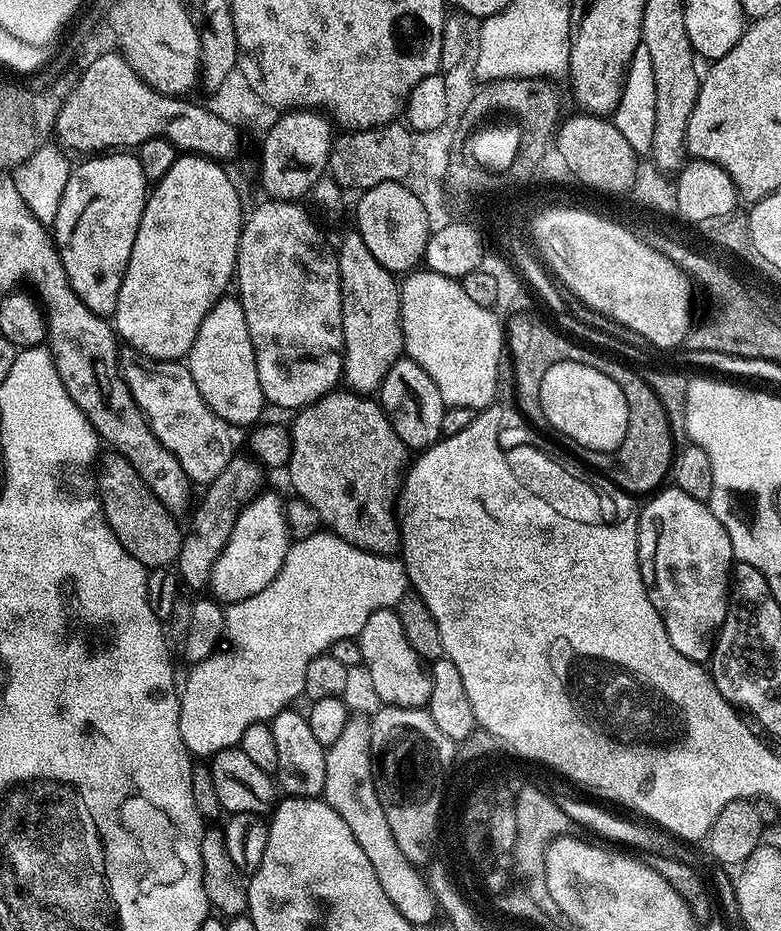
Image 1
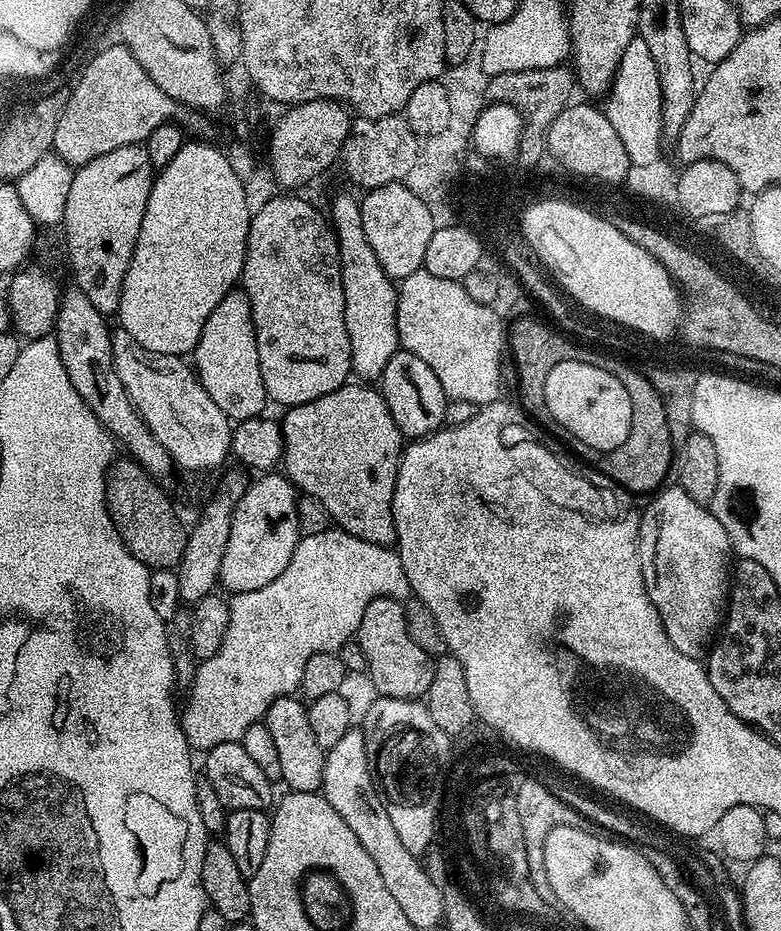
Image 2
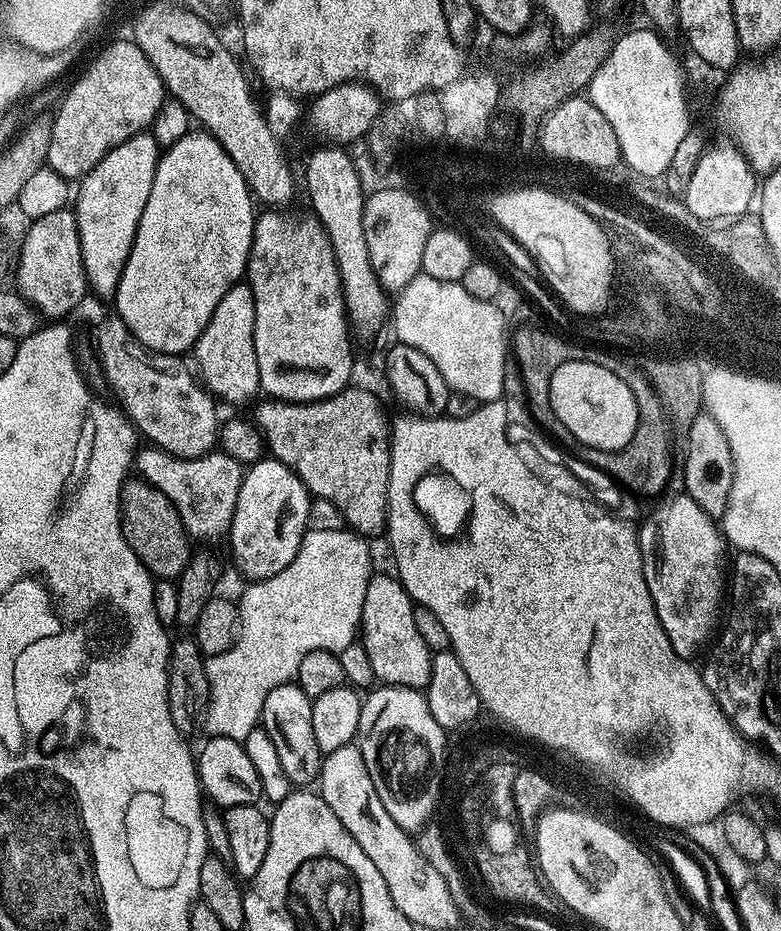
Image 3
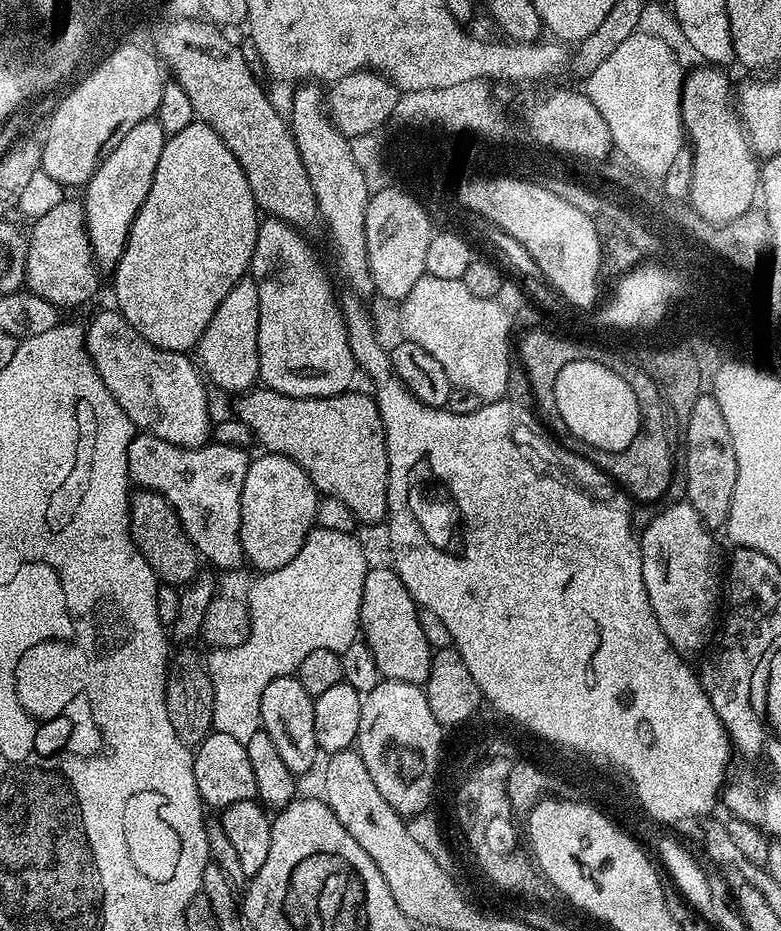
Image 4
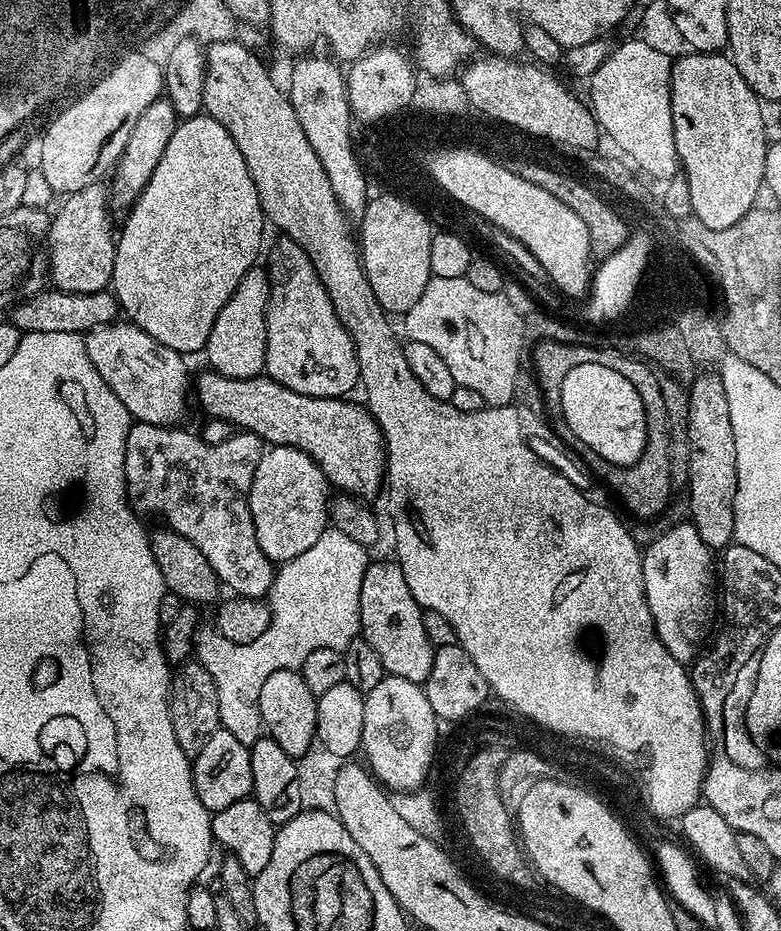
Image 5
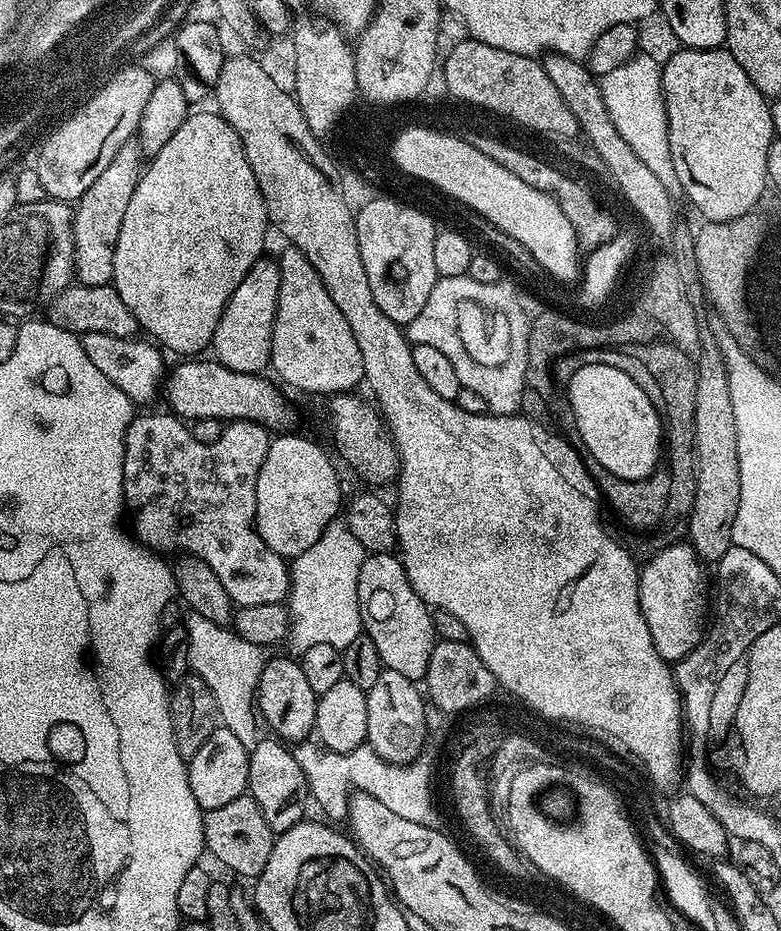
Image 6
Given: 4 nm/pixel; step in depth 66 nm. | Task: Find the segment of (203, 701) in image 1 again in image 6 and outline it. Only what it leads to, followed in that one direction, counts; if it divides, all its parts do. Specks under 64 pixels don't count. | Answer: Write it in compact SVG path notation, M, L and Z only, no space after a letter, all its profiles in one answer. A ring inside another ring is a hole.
M334 522L325 530L322 538L318 538L318 542L310 546L310 550L291 561L286 607L290 621L290 644L293 644L296 650L319 646L322 642L326 642L326 646L343 650L362 633L364 623L360 617L358 602L358 570L362 570L365 555L365 550L355 534L343 522ZM189 611L186 616L186 643L188 667L210 688L217 703L219 723L230 730L230 734L234 734L242 746L249 750L258 746L262 738L262 724L258 719L256 687L266 663L265 649L261 645L246 642L233 631L225 630L223 625L210 622L210 618L202 618L202 614L194 611Z

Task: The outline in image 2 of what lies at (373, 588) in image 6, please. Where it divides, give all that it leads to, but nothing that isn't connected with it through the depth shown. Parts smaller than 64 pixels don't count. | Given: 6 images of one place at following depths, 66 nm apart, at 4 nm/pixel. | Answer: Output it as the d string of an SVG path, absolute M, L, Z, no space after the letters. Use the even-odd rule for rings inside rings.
M380 596L370 602L366 606L366 614L362 614L362 622L355 639L359 641L362 653L365 654L366 671L373 679L380 696L403 700L427 697L430 682L434 682L434 660L426 654L426 650L421 650L414 643L414 638L410 638L401 601Z

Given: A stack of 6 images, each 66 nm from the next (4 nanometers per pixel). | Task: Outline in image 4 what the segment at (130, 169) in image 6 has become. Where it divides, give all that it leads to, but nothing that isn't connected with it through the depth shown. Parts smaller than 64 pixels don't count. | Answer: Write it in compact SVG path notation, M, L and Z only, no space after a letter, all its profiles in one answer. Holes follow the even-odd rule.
M65 198L54 210L42 214L31 227L32 232L27 233L28 257L24 271L27 291L59 310L86 303L99 290L101 273L92 255L92 243L88 241L83 203L79 199Z

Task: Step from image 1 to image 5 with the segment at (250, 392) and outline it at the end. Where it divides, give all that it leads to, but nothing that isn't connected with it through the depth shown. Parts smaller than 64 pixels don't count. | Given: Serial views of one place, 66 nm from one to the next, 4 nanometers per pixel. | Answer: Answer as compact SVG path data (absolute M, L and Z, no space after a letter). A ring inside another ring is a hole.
M263 267L249 270L238 282L238 290L230 294L226 306L218 310L210 338L206 342L203 355L208 356L207 367L226 378L254 378L264 372L266 362L266 309L270 284Z

